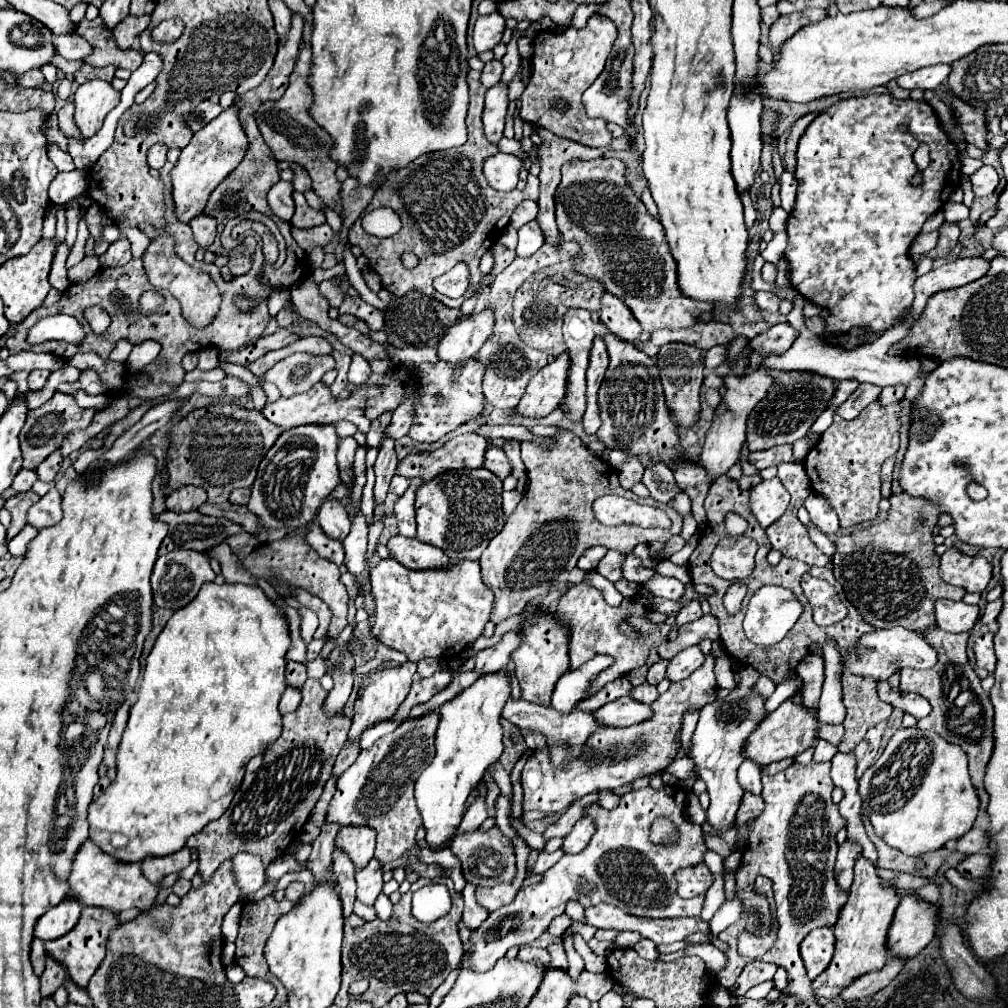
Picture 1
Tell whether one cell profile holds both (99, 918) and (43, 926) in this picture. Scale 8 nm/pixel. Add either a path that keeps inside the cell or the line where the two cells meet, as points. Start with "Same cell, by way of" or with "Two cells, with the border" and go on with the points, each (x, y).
Two cells, with the border (45, 943), (68, 935), (68, 932), (71, 932), (72, 928), (76, 927), (80, 919), (82, 906)

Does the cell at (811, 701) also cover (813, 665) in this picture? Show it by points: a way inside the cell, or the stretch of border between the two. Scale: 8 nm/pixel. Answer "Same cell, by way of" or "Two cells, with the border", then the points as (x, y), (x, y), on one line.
Same cell, by way of (818, 683)

